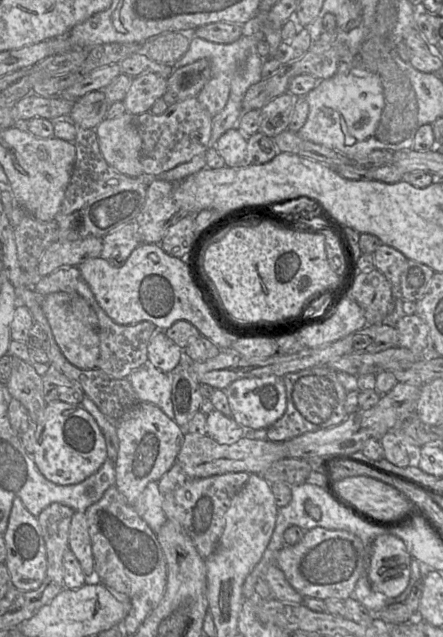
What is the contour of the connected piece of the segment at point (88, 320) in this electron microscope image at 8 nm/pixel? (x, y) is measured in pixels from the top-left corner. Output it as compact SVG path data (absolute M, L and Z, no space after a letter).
M56 292L41 298L41 308L67 360L80 369L95 368L100 352L99 323L91 305L76 293Z

